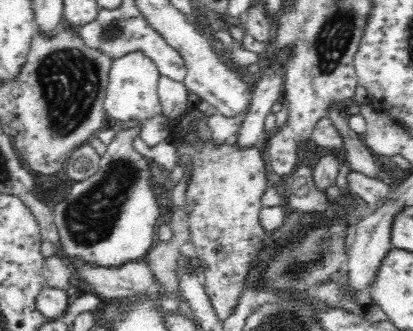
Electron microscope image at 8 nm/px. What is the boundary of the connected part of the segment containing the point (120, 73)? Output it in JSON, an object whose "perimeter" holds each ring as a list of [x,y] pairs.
{"perimeter":[[[130,51],[122,57],[113,59],[112,69],[108,74],[109,84],[104,101],[107,118],[112,119],[113,124],[134,121],[139,127],[140,139],[150,148],[162,143],[168,137],[168,118],[161,112],[157,93],[161,73],[154,61],[142,51]]]}

